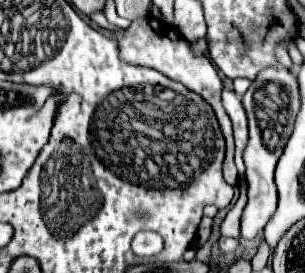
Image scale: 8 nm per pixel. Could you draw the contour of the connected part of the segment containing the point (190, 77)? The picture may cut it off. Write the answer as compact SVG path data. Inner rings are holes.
M142 18L142 20L134 20L130 24L130 28L124 34L114 34L118 44L120 44L120 56L122 60L130 62L130 64L140 64L140 66L150 66L158 72L162 72L164 76L170 76L172 80L182 82L188 90L198 92L216 112L220 128L224 132L226 153L224 159L224 180L231 186L236 186L239 182L238 170L234 164L234 134L232 134L232 122L222 106L220 100L220 92L222 92L222 80L212 64L212 60L204 54L194 54L190 44L186 42L186 38L178 36L178 32L174 32L172 26L164 24L164 22L156 22L154 20L154 28L152 28L152 20L150 18Z

